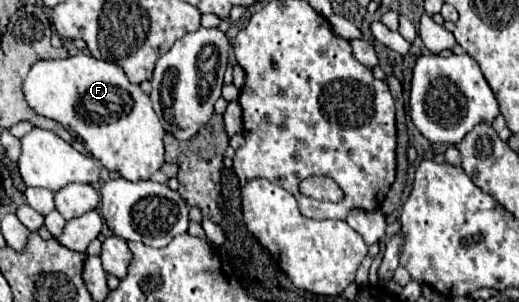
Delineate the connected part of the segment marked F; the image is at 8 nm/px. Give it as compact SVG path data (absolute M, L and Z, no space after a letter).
M77 53L73 57L55 61L37 61L31 67L27 79L23 81L23 93L27 103L35 109L35 113L63 123L77 139L83 141L83 145L93 153L93 157L101 161L101 165L107 167L109 171L117 171L121 177L129 181L139 181L149 179L163 165L165 129L151 107L149 95L143 93L139 85L129 83L127 75L119 65L95 59L89 53Z

